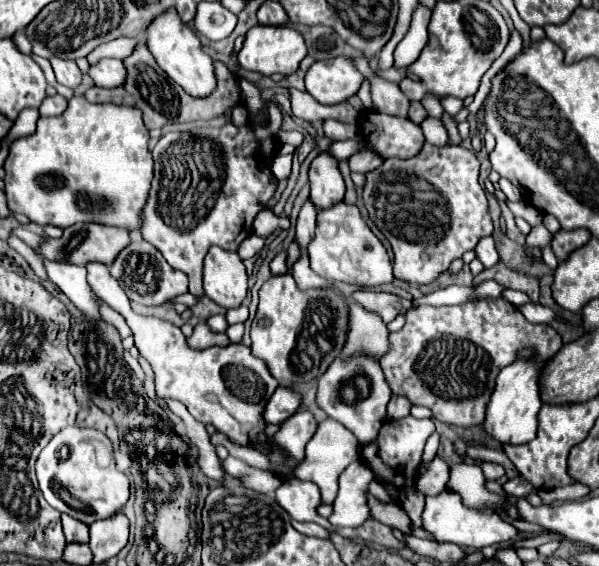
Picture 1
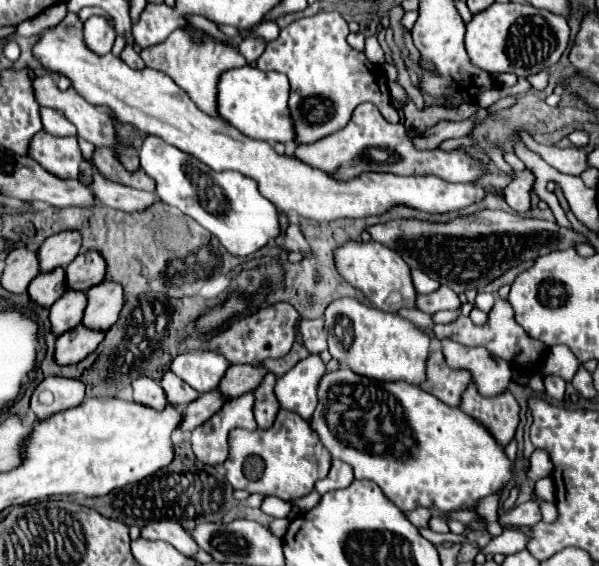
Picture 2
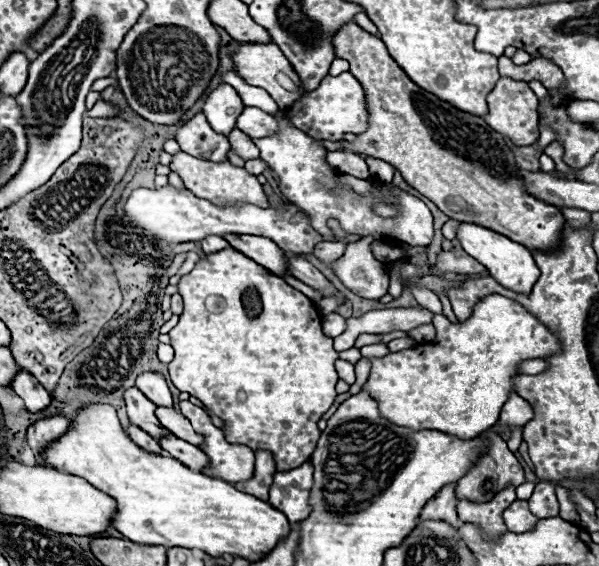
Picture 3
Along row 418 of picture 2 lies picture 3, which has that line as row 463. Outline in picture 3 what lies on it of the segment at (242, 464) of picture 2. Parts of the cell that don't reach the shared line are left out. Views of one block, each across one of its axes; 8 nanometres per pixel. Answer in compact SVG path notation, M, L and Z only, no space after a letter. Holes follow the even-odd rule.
M226 248L226 250L220 250L216 254L208 254L206 260L200 260L190 274L180 278L178 292L184 298L184 312L180 314L180 322L170 330L170 338L172 338L170 344L174 348L174 360L168 364L168 372L170 372L172 384L180 392L188 392L190 396L202 400L202 404L210 412L214 412L216 416L220 416L224 420L222 430L224 430L228 442L240 442L240 444L252 448L254 452L256 450L270 450L278 470L292 470L292 466L302 466L304 460L308 462L308 458L312 456L316 442L320 438L318 420L332 406L332 402L336 398L334 386L338 382L338 374L334 370L334 362L338 360L338 352L332 348L332 338L328 338L322 332L322 316L320 316L316 304L310 298L306 298L300 290L294 290L290 284L286 284L280 276L272 274L270 270L266 270L264 266L246 258L242 252L238 252L234 248Z

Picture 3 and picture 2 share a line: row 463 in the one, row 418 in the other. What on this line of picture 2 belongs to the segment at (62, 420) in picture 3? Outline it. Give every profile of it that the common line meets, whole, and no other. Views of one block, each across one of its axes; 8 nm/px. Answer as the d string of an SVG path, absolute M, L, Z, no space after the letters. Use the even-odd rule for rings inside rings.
M52 376L36 386L30 398L30 410L36 414L38 420L44 420L56 412L78 406L82 400L84 384L80 380Z

